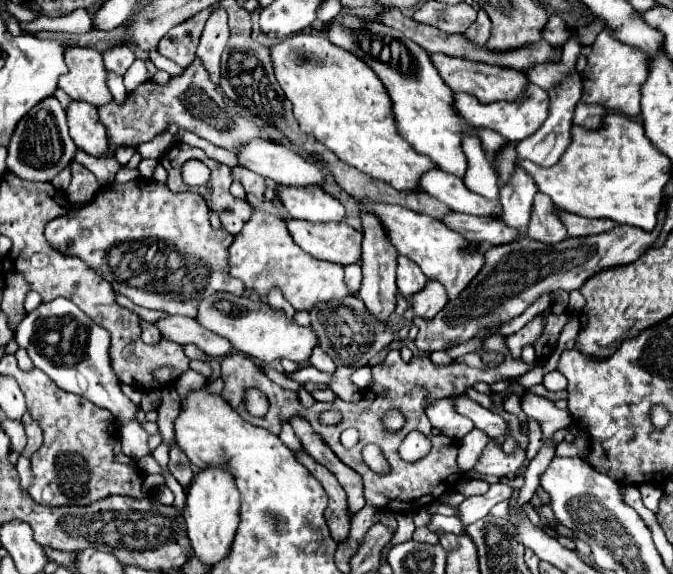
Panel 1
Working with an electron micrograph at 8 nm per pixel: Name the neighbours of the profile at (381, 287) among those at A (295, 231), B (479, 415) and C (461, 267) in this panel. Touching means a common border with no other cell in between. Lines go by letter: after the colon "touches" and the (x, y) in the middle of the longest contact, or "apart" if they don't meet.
A: touches (360, 246)
B: apart
C: touches (383, 230)

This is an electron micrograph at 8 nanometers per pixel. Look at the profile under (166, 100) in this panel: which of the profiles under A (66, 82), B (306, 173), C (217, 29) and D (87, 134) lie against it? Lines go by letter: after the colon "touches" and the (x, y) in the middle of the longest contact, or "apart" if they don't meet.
A: touches (105, 103)
B: touches (250, 139)
C: touches (205, 69)
D: touches (105, 131)

